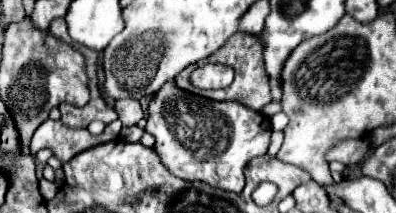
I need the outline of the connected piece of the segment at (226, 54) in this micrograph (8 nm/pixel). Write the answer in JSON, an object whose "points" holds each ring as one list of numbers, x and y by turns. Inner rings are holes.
{"points":[[236,33,234,37,230,37,230,41,226,43,226,47,222,47,218,53,210,55,208,59,199,61,196,65,190,65,186,67,178,79,176,79,176,85,182,87,184,91,190,91,190,93,196,93,196,95,202,95,202,97,208,97,208,99,216,99,216,101,238,101,254,111,262,111,264,105,268,105,272,101,272,93,270,93,270,77,266,75,266,69,264,69,264,63,262,63,262,55,264,55,264,47,262,47,262,39,260,35,252,35,252,33],[207,63,224,63,224,65,230,65,234,69,234,83,226,89,218,89,218,91,206,91,206,89,200,89,200,87,194,87,192,81,190,81,190,73,197,67,202,67]]}

